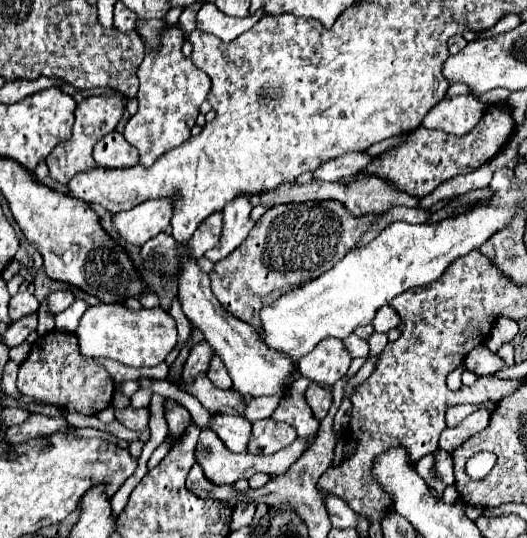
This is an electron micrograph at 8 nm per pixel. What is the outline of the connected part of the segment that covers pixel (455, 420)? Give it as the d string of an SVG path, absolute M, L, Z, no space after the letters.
M461 404L451 407L451 410L447 410L447 426L453 428L453 426L459 425L463 418L466 418L471 412L479 410L475 405L472 404Z

